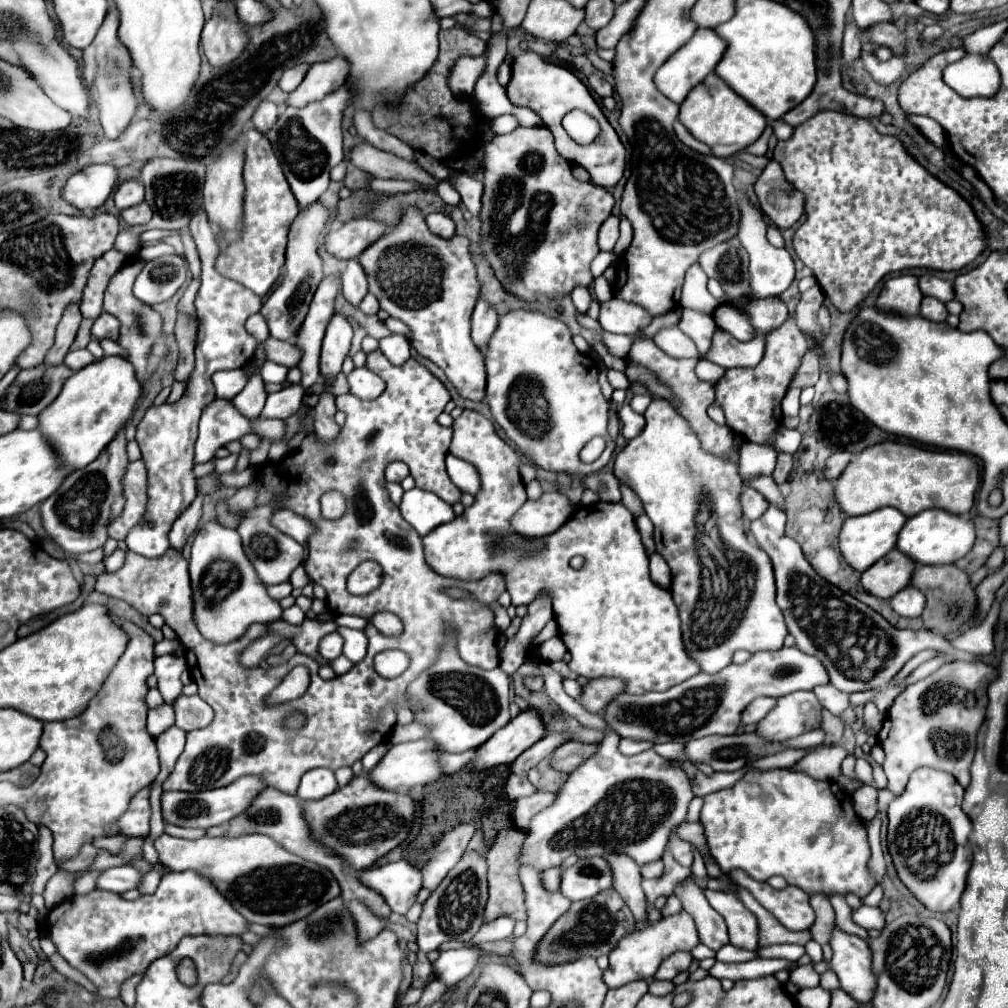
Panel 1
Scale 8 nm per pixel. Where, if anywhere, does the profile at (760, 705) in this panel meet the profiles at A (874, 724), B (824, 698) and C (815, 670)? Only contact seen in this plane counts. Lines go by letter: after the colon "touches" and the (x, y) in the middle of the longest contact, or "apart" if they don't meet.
A: apart
B: apart
C: touches (753, 700)

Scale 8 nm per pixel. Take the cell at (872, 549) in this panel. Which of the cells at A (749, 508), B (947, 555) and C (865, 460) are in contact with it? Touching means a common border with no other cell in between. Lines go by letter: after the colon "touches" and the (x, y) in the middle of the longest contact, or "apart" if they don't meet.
A: apart
B: touches (899, 532)
C: touches (881, 508)

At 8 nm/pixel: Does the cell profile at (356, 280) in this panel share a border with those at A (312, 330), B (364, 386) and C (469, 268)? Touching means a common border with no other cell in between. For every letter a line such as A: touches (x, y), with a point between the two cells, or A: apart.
A: touches (341, 283)
B: apart
C: touches (364, 274)

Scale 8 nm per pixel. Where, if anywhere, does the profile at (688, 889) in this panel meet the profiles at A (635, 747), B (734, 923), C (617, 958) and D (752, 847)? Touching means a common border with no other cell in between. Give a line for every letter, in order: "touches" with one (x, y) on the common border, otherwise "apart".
A: apart
B: touches (718, 914)
C: touches (694, 923)
D: apart

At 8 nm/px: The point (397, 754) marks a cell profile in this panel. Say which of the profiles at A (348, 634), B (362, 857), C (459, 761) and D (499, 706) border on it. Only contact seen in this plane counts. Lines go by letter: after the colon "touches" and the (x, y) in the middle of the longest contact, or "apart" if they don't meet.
A: apart
B: touches (385, 788)
C: touches (440, 761)
D: touches (435, 742)

